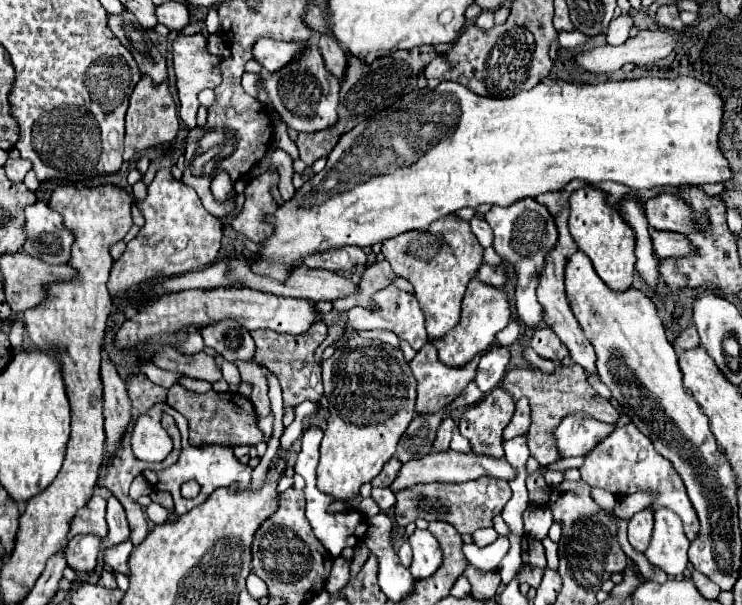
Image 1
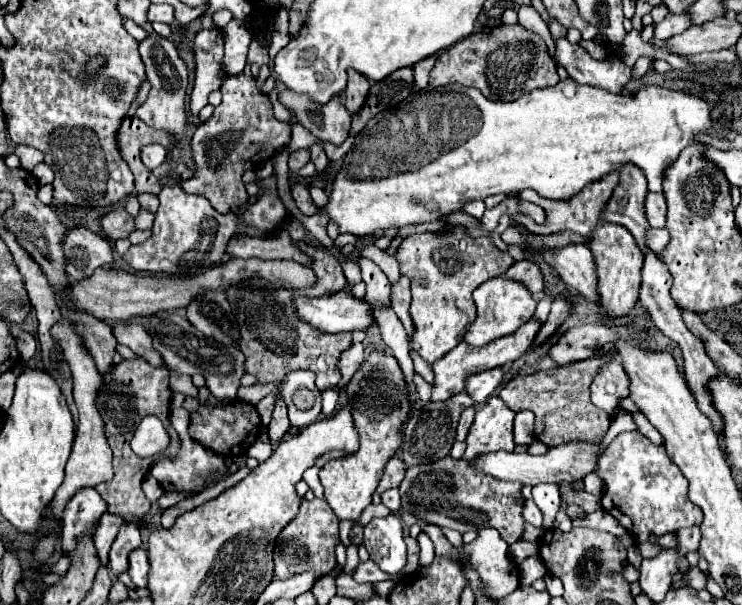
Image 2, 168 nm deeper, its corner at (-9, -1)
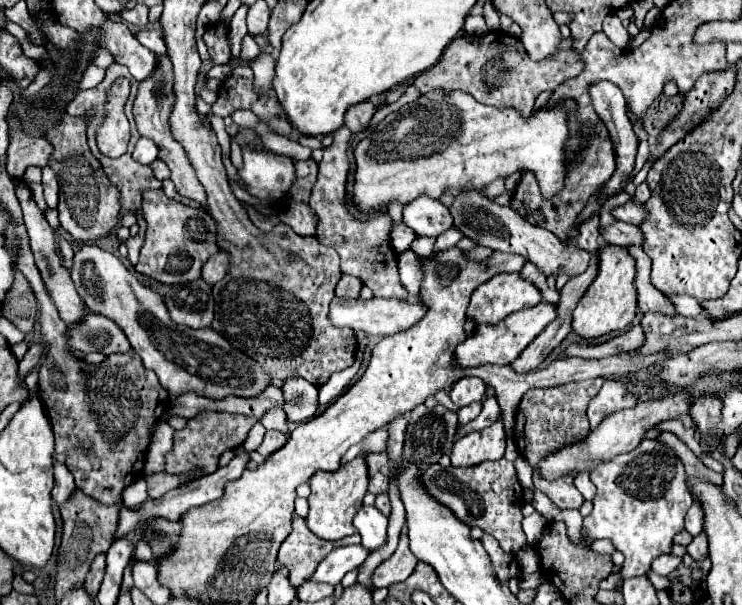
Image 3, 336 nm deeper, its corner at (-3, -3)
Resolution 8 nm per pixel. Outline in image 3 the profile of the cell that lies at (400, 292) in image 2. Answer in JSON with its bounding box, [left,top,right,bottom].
[309,126,409,300]

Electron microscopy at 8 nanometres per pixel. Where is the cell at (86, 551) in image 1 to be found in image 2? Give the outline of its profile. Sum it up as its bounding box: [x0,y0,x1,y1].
[93,514,129,564]

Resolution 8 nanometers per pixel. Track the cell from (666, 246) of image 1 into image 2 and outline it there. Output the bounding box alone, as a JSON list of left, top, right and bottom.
[645,228,669,252]

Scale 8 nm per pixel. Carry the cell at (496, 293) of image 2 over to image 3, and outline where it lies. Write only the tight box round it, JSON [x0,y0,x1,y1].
[467,274,541,326]

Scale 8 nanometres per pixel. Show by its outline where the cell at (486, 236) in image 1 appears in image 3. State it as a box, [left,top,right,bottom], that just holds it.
[403,196,453,236]

